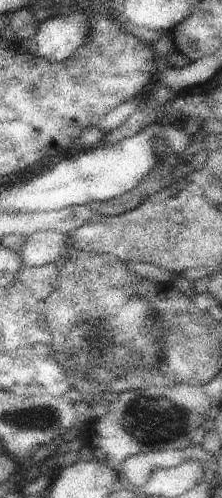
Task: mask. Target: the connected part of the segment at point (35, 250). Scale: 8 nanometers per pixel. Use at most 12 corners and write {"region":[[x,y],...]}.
{"region":[[40,230],[28,237],[24,264],[43,266],[65,256],[70,235]]}

